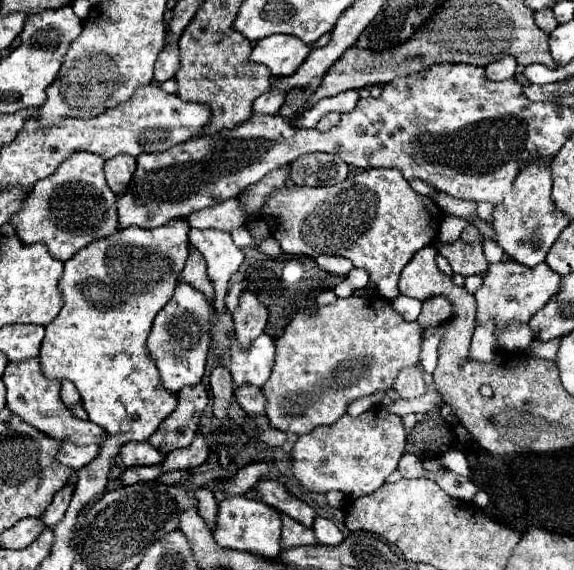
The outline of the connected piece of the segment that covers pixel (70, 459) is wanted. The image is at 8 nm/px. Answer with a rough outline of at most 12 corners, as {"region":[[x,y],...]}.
{"region":[[66,441],[58,461],[80,469],[98,455],[100,445],[76,445]]}

